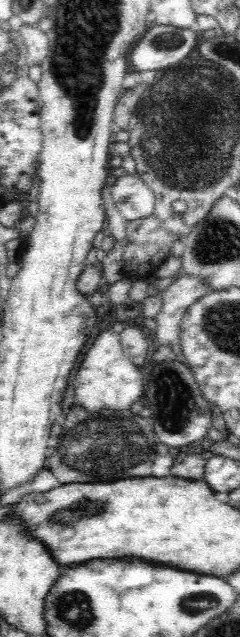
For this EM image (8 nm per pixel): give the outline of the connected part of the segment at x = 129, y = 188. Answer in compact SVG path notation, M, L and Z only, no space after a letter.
M125 172L124 175L116 177L110 189L116 208L126 220L146 218L154 212L154 193L137 174Z

